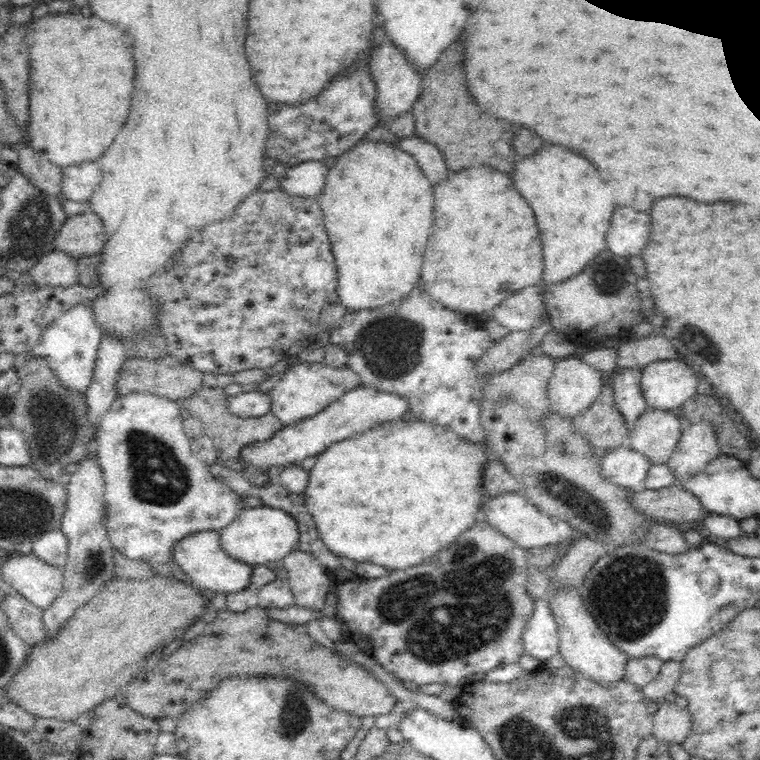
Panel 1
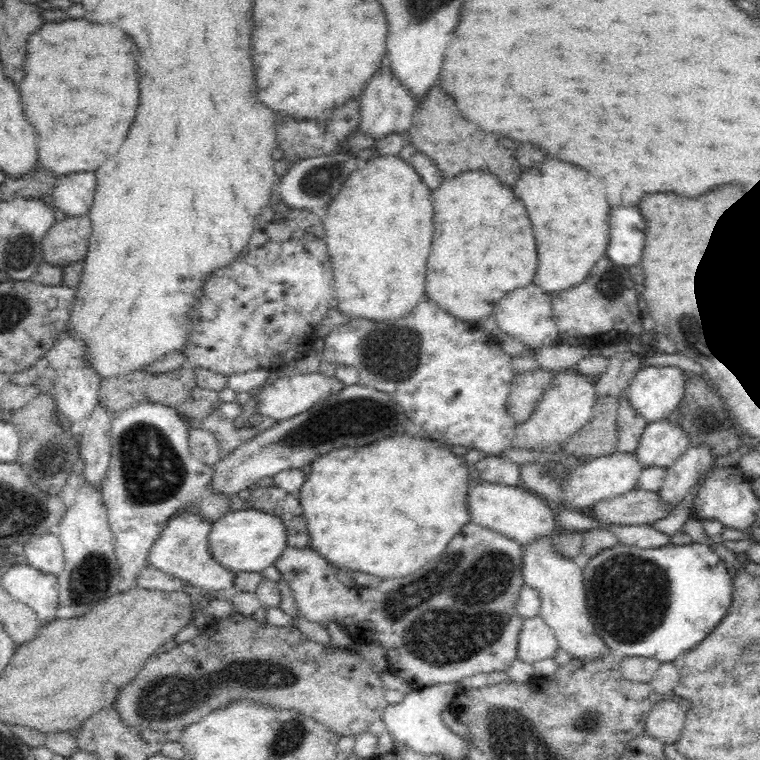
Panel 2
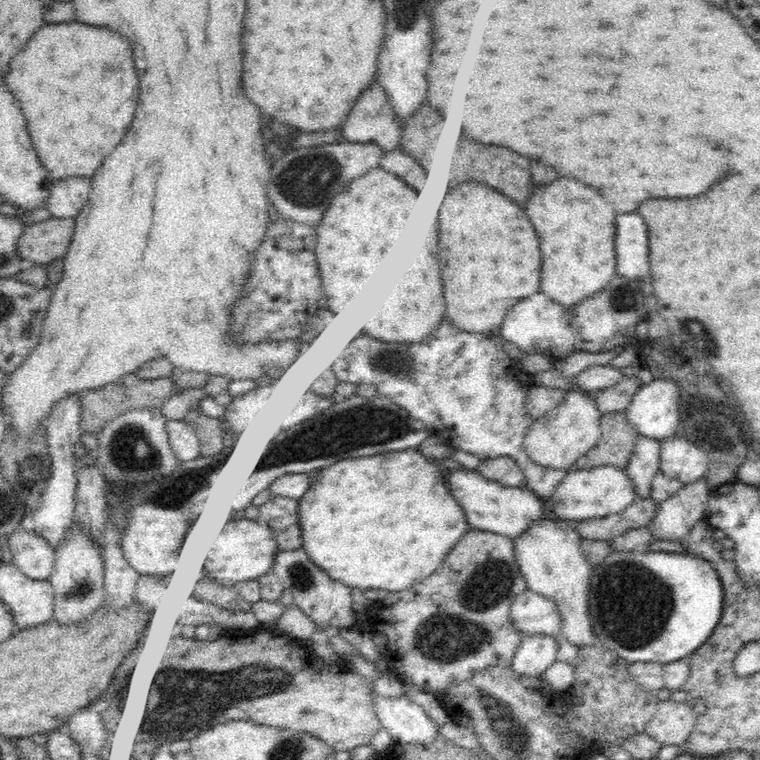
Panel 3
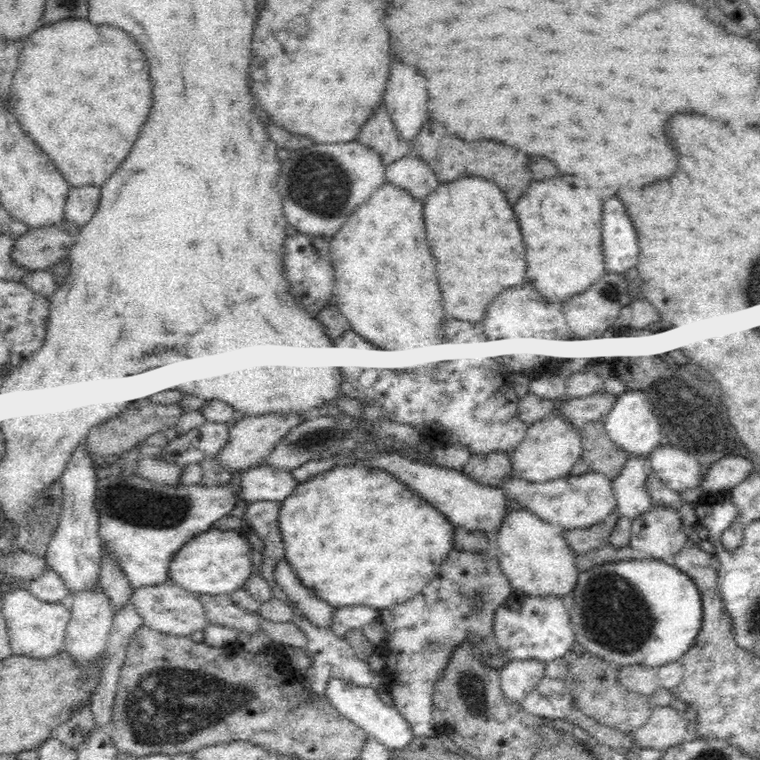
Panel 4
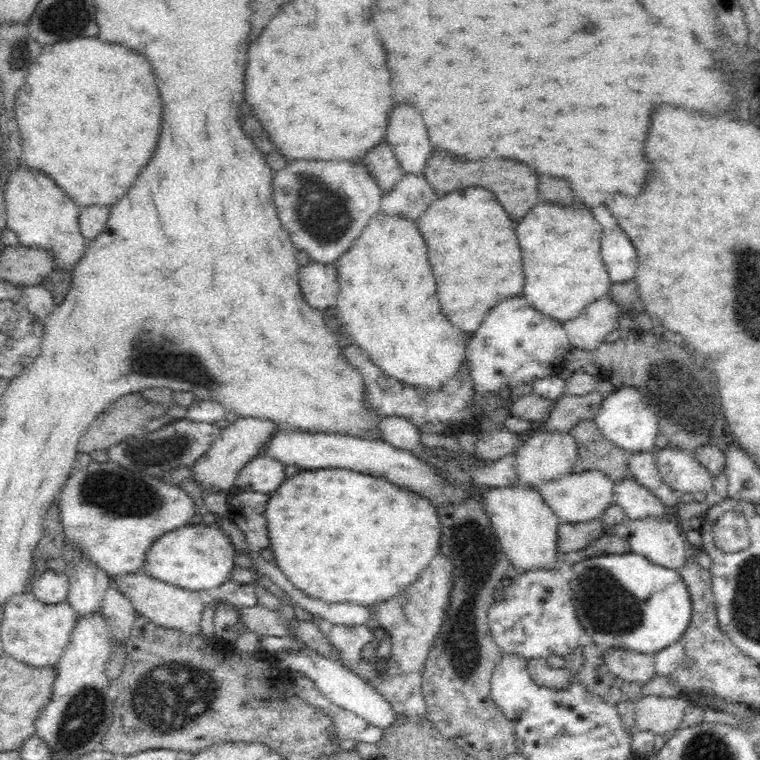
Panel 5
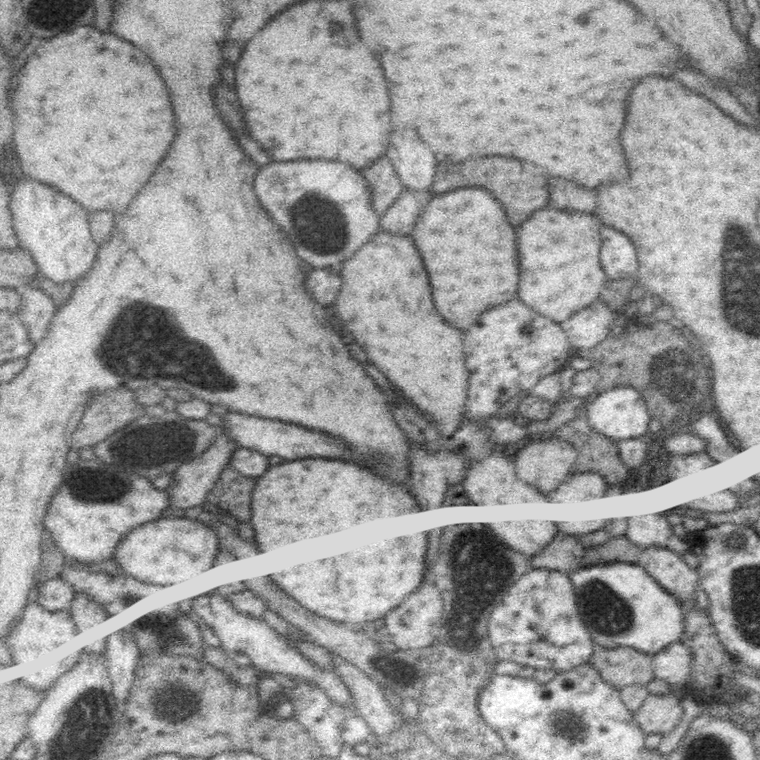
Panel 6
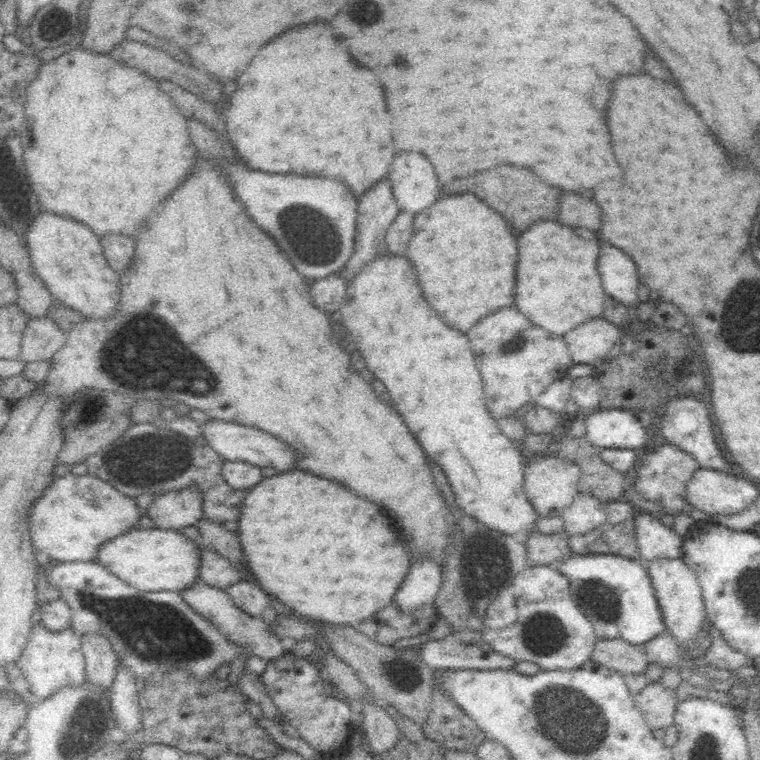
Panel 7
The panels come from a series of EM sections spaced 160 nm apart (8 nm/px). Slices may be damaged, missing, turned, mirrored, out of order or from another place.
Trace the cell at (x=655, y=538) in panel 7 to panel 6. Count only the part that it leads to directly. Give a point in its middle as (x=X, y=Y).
(x=647, y=528)

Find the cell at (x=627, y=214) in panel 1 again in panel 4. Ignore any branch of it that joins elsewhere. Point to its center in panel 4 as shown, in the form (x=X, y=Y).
(x=620, y=245)

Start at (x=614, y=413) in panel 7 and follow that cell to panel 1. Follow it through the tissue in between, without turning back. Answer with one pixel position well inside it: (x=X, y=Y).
(x=665, y=385)

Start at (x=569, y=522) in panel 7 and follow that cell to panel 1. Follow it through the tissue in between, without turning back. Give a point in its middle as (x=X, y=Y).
(x=624, y=467)

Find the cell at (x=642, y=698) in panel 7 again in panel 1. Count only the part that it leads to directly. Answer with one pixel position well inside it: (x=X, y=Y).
(x=672, y=724)

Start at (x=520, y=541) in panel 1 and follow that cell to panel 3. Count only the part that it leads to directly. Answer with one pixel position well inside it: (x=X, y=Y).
(x=508, y=511)

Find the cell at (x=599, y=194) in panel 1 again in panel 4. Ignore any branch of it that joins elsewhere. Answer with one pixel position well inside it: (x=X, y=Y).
(x=561, y=220)

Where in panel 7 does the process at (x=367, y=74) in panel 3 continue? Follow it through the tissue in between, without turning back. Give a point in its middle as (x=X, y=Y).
(x=308, y=110)

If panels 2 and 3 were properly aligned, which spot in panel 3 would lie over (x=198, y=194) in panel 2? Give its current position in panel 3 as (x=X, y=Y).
(x=187, y=188)

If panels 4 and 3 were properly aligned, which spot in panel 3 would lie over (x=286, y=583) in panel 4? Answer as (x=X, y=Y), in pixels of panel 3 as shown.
(x=292, y=577)

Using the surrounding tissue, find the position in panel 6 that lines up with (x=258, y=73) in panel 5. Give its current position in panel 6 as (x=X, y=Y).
(x=256, y=64)

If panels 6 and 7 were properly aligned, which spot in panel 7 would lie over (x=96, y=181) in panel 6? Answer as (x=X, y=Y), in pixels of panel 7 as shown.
(x=98, y=190)

